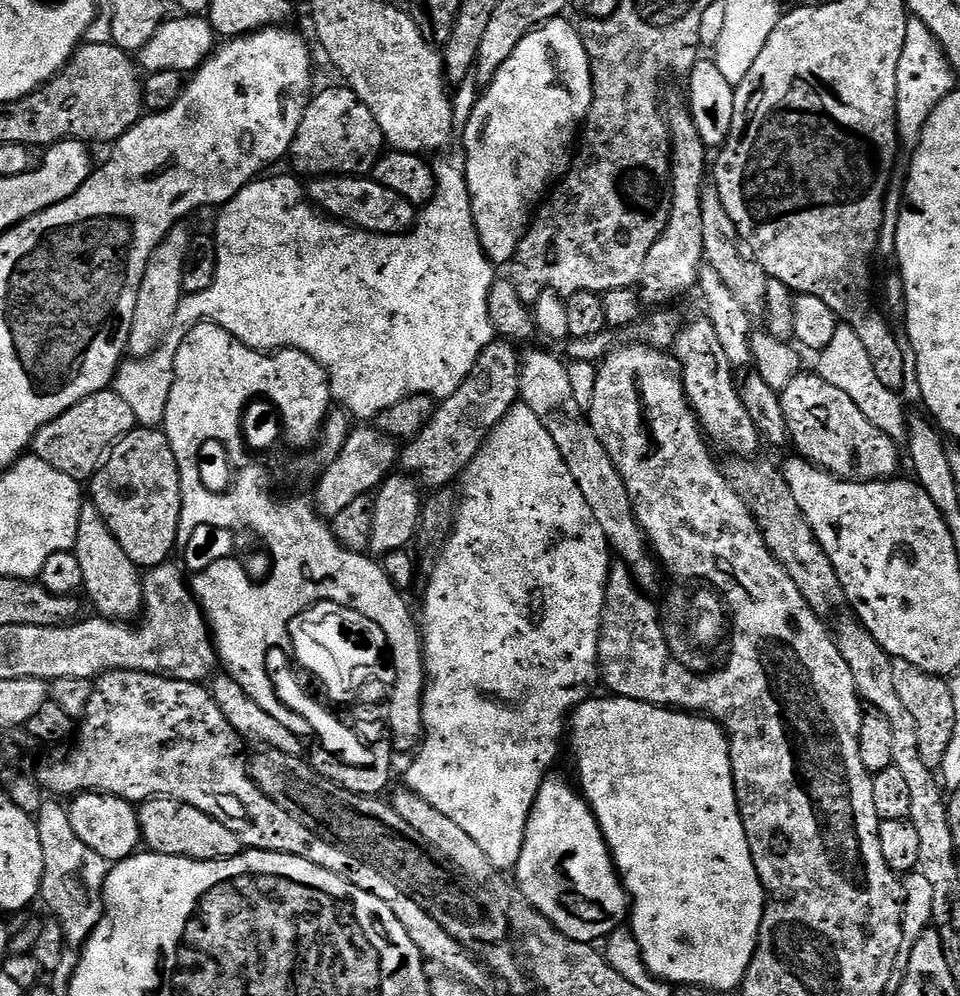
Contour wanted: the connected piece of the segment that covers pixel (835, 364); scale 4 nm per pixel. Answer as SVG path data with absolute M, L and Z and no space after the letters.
M848 324L837 325L835 336L830 346L819 353L817 373L831 385L838 386L846 394L850 394L855 404L879 429L889 433L896 424L908 424L908 413L903 398L895 387L888 385L878 378L866 346L856 332Z

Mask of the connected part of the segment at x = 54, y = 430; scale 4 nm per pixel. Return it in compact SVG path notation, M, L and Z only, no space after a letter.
M105 390L82 398L82 402L70 406L70 410L66 410L46 426L42 426L42 430L38 430L35 440L32 441L31 451L50 466L54 466L54 470L62 470L62 474L70 474L77 478L91 478L102 470L106 454L111 453L121 438L135 432L137 427L136 415L126 402L126 398L119 396L115 390Z

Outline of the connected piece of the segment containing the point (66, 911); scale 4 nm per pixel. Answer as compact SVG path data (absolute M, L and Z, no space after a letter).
M45 799L38 813L44 855L44 881L39 899L48 903L51 915L64 928L65 937L80 946L91 939L104 917L104 883L108 880L110 864L78 838L69 809L55 802L60 803Z

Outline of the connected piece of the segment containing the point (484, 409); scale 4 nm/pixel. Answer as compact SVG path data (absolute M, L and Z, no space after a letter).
M497 339L485 350L466 382L458 386L447 400L437 403L434 418L430 418L426 430L403 445L398 464L405 473L415 474L421 481L424 479L426 483L433 484L436 490L447 489L451 480L458 479L460 475L461 479L467 473L488 435L507 418L508 411L522 396L522 356L516 353L514 345L504 340L507 339Z

